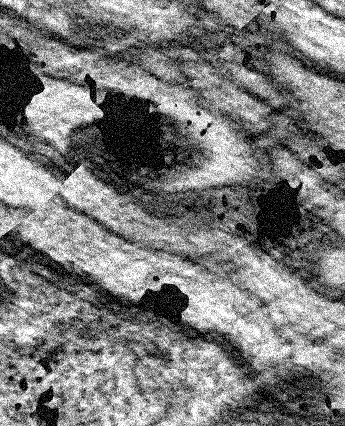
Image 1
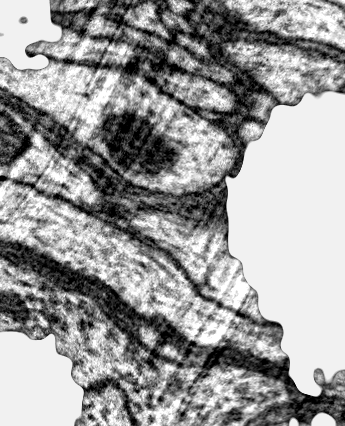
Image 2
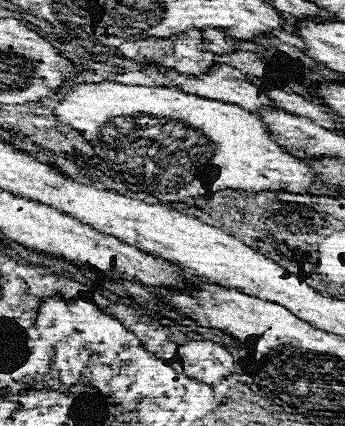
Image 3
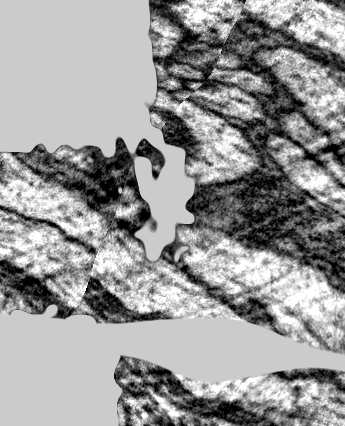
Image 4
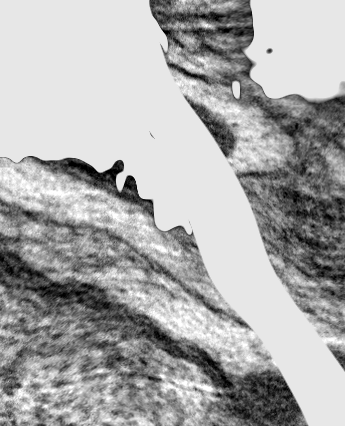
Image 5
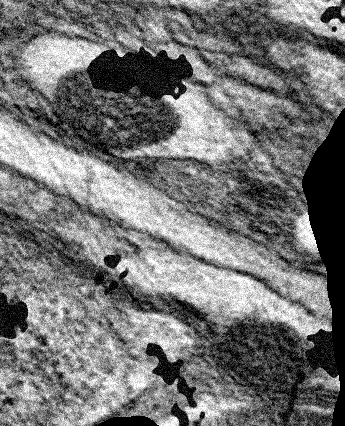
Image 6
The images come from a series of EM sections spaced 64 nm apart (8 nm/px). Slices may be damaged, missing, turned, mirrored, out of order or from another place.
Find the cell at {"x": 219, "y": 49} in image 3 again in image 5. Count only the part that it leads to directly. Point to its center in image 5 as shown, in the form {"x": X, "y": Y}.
{"x": 203, "y": 25}

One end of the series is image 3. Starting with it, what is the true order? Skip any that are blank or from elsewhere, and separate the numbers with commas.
3, 6, 5, 1, 4, 2

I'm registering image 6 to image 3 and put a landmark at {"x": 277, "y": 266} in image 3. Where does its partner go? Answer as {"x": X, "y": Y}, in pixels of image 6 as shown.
{"x": 250, "y": 239}

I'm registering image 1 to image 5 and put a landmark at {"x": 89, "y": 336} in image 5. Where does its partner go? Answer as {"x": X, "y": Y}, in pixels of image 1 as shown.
{"x": 103, "y": 317}

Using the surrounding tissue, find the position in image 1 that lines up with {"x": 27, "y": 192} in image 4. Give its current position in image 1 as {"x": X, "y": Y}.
{"x": 9, "y": 171}

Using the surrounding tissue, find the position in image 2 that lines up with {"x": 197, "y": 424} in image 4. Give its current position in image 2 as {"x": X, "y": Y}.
{"x": 201, "y": 371}

